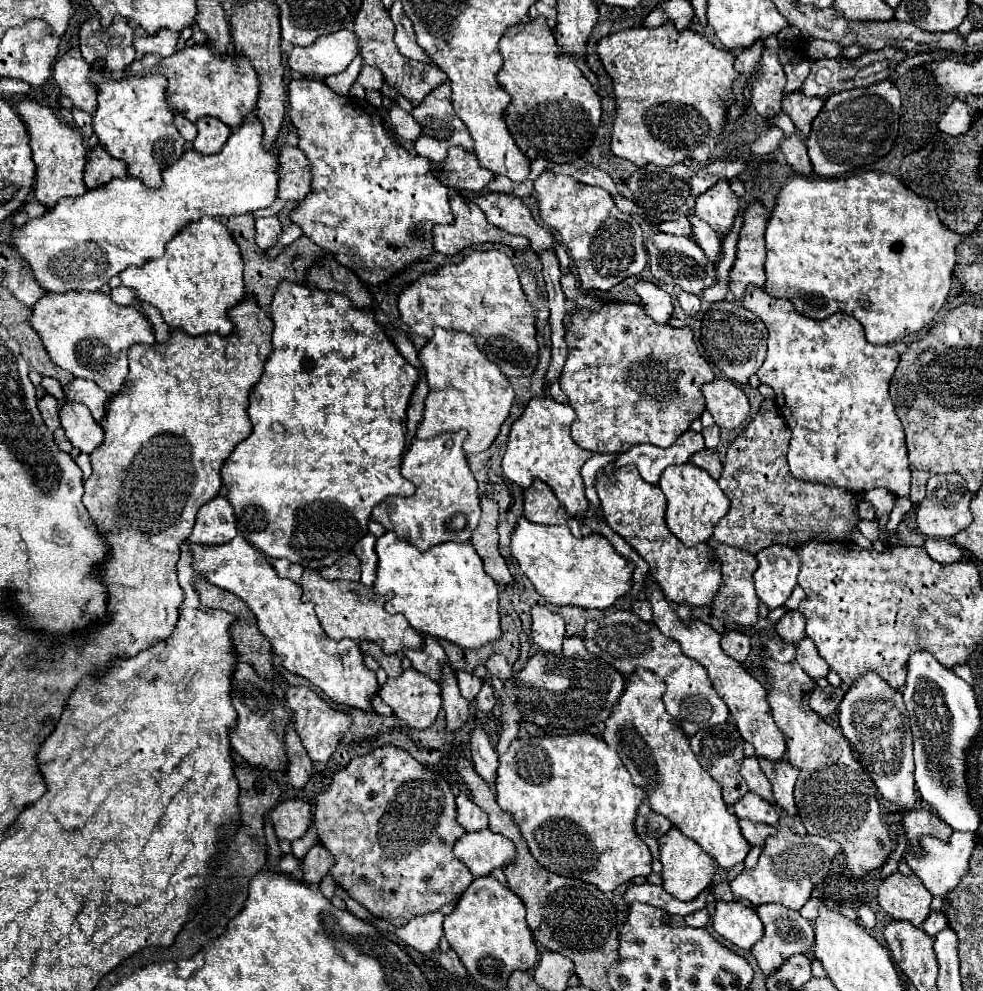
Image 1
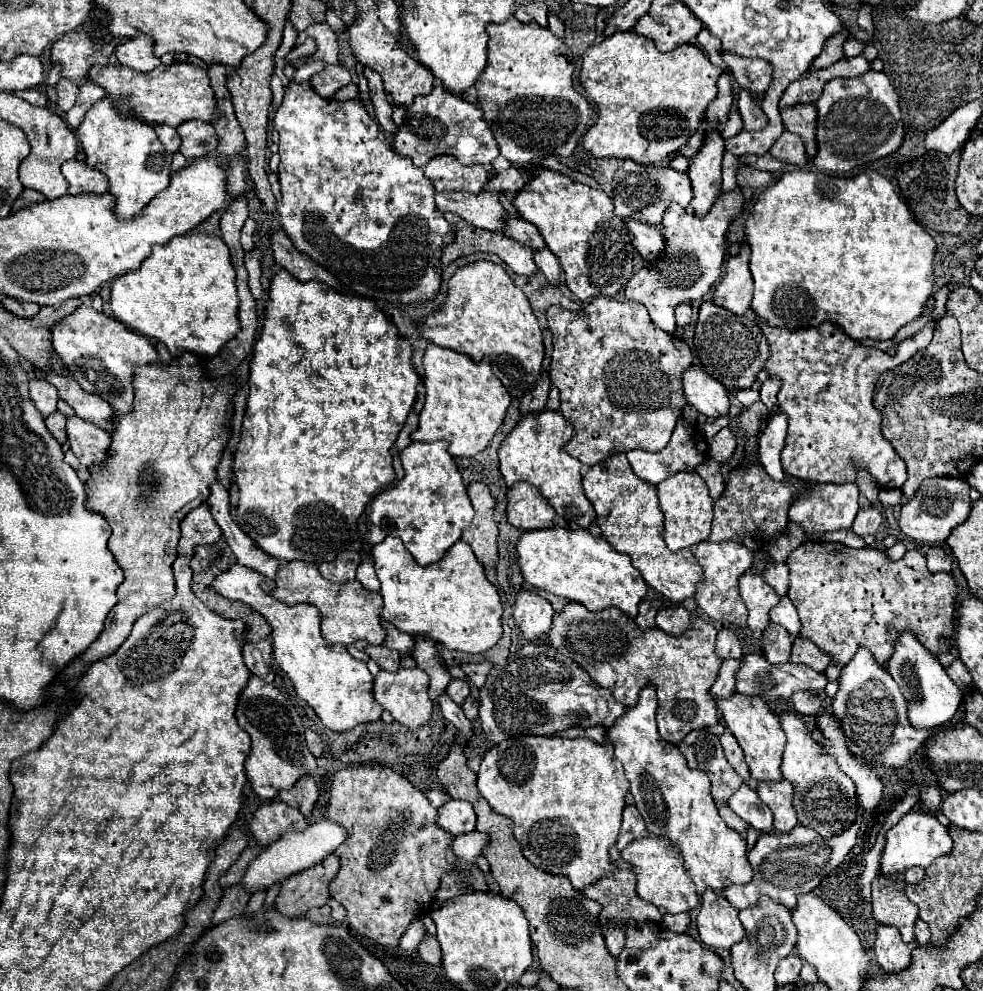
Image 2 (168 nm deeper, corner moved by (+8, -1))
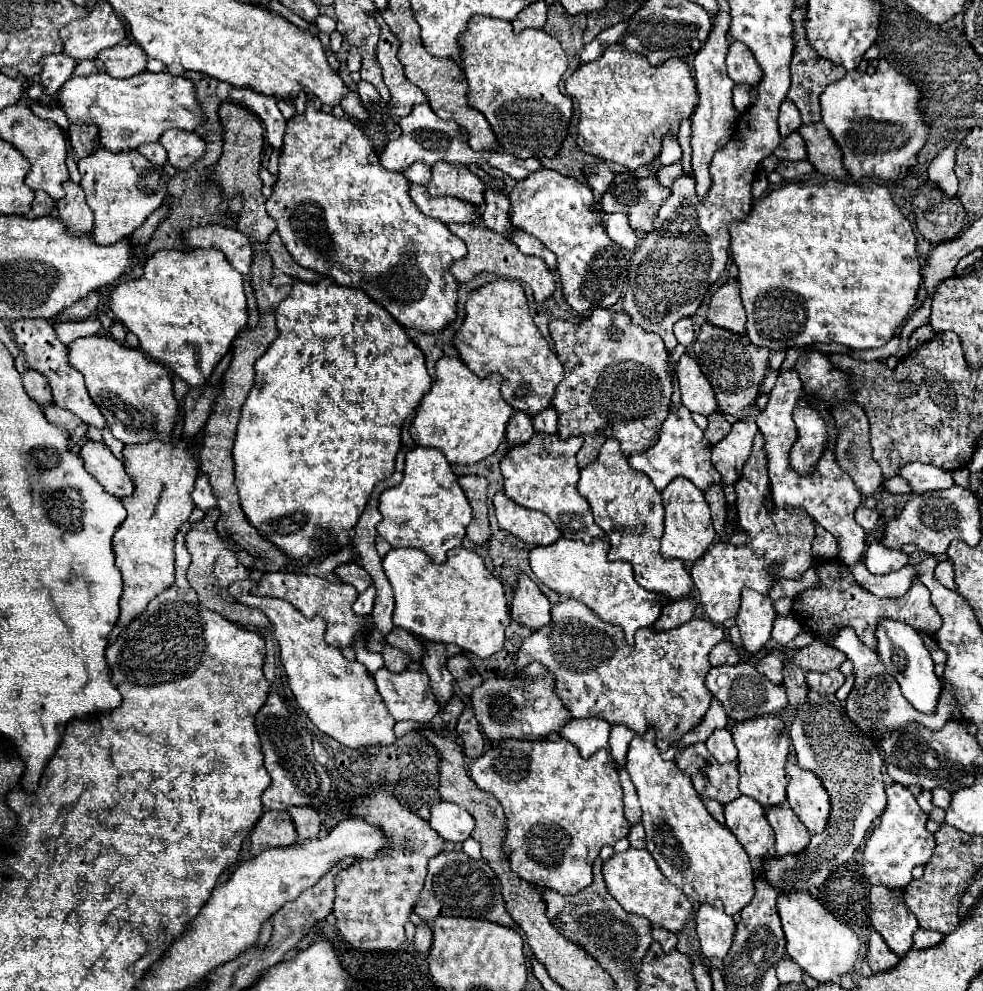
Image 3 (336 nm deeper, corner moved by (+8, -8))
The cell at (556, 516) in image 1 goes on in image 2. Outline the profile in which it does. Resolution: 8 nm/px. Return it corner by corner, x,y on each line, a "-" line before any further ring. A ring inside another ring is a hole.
518,482
508,490
508,522
520,530
540,530
564,524
554,508
538,494
538,488

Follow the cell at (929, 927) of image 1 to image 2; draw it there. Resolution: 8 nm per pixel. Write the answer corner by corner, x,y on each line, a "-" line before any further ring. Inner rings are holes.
916,920
916,942
920,946
930,944
930,930
928,930
928,924
924,920

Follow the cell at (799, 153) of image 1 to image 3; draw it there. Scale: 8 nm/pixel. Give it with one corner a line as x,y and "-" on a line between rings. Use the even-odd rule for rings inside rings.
798,131
790,133
776,149
774,149
774,155
778,159
790,159
790,161
802,161
806,159
806,145
804,145
804,139
800,137

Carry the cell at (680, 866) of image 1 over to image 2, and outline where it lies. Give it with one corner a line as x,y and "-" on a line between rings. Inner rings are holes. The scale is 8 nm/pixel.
648,836
634,840
622,850
622,858
636,866
636,892
640,898
670,914
690,912
698,906
698,894
690,874
686,874
686,868
682,866
682,854
678,854
678,846
674,846
668,838

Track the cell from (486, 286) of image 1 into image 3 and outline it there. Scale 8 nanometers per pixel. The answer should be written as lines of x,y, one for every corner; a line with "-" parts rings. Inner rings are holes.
496,279
474,293
466,303
466,319
454,337
460,359
478,377
500,373
506,381
502,385
502,397
518,411
536,415
540,409
550,407
556,385
562,381
562,365
548,341
534,325
524,289
518,281

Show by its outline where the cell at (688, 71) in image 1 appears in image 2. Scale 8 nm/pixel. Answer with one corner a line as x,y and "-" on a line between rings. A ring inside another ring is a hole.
630,30
630,32
618,32
618,34
612,34
612,36
608,36
608,38
604,38
600,44
592,44
592,46
584,52
582,62
584,62
584,64
582,64
582,70
580,70
582,86
584,86
584,90
588,92
588,96
598,104
598,120
596,120
594,126
586,132
586,136
584,136
584,148
586,148
588,152
592,152
594,156
598,156
598,158
620,158
620,160
630,158
630,160
634,160
634,162
638,162
638,164
656,164
656,162
668,158
668,154
678,152
680,148
686,146
688,138
690,138
690,136
698,130
698,126
702,124
702,118
704,118
704,114
706,114
708,104
716,98
716,94
718,94
718,92
716,92
716,80
718,80
720,74
722,74
722,70
720,70
718,66
710,64
710,60
706,58
704,50
702,50
700,46
696,46
696,44
682,44
680,48
676,48
676,50
672,50
672,52
660,52
660,50
654,46
654,40
652,40
652,38
640,36
640,34
636,34
634,30

